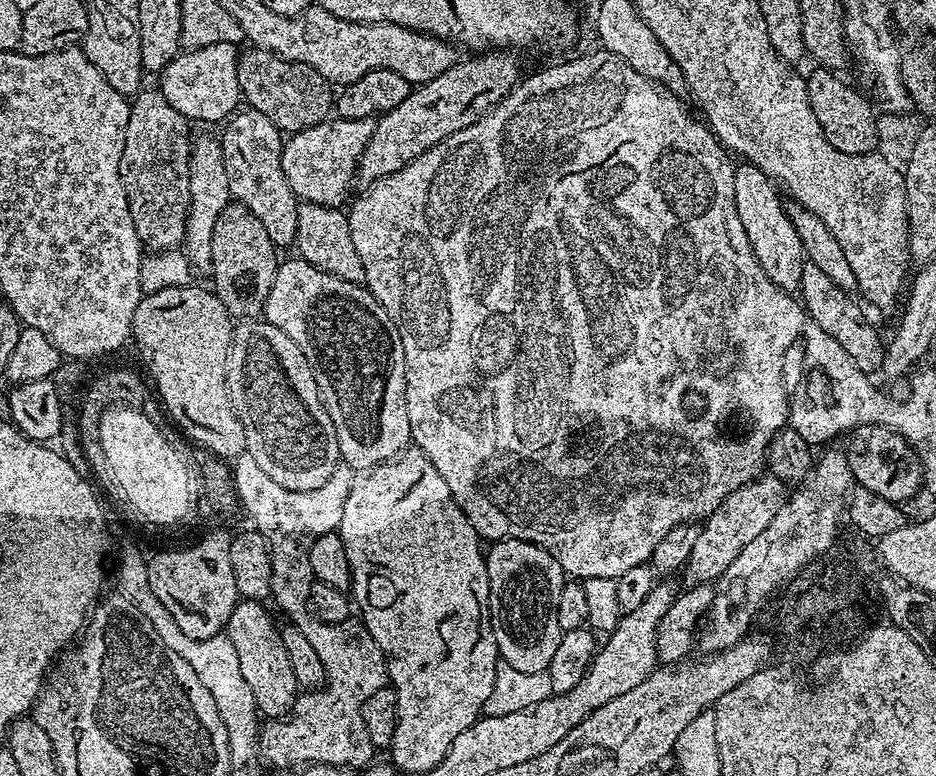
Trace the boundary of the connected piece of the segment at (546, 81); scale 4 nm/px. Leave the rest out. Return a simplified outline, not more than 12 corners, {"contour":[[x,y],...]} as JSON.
{"contour":[[603,50],[351,201],[412,444],[581,581],[765,471],[804,305]]}

